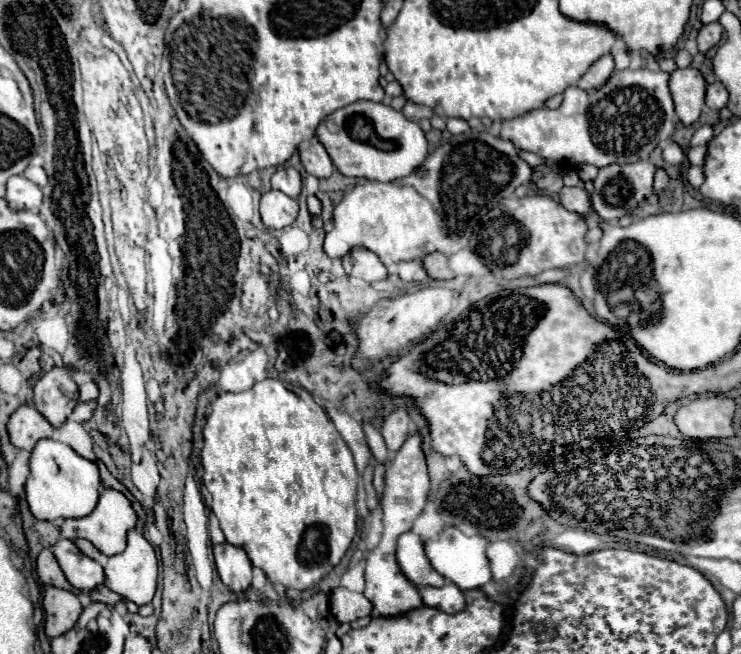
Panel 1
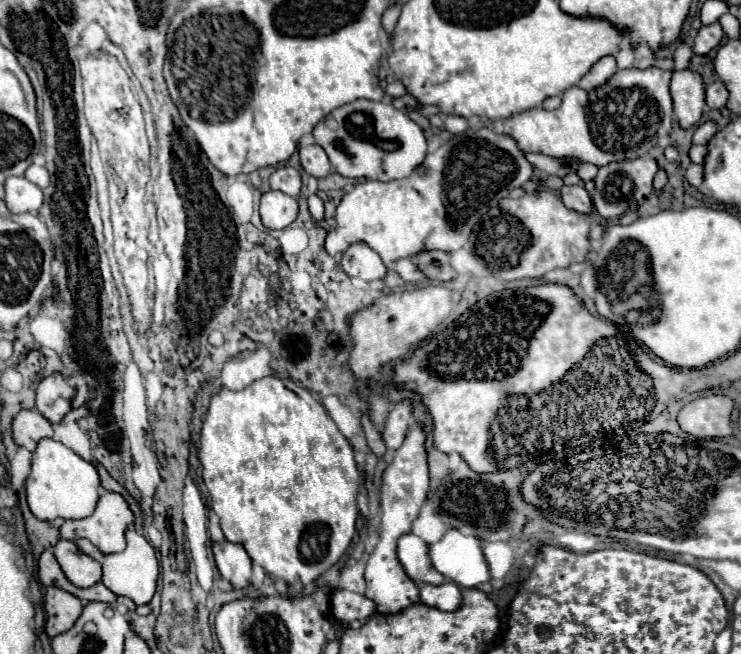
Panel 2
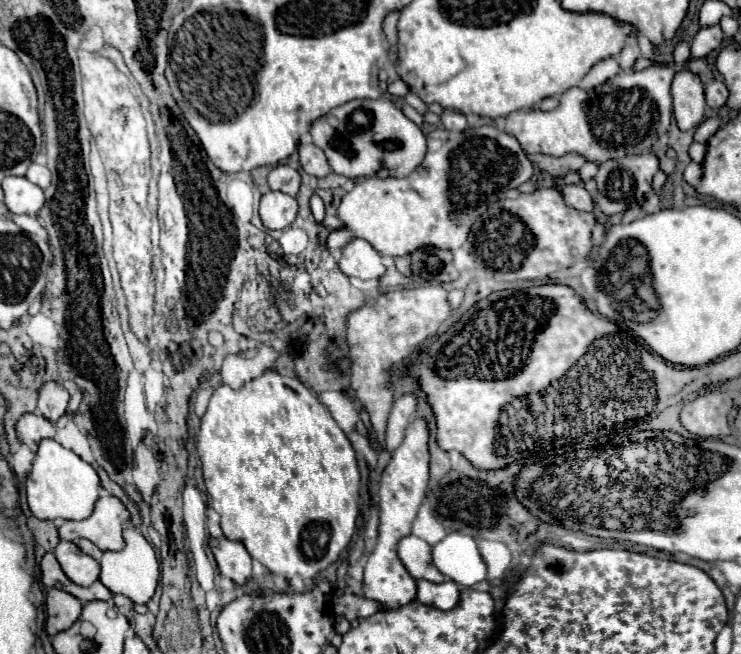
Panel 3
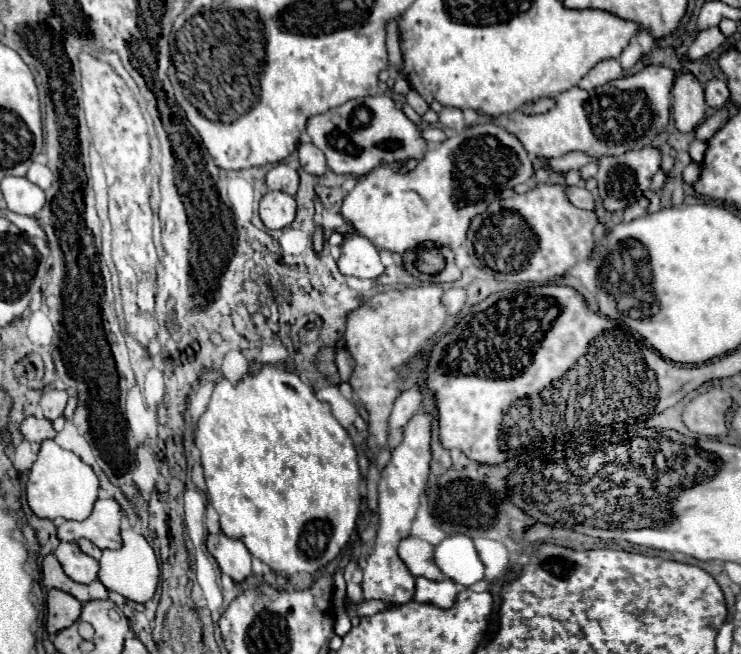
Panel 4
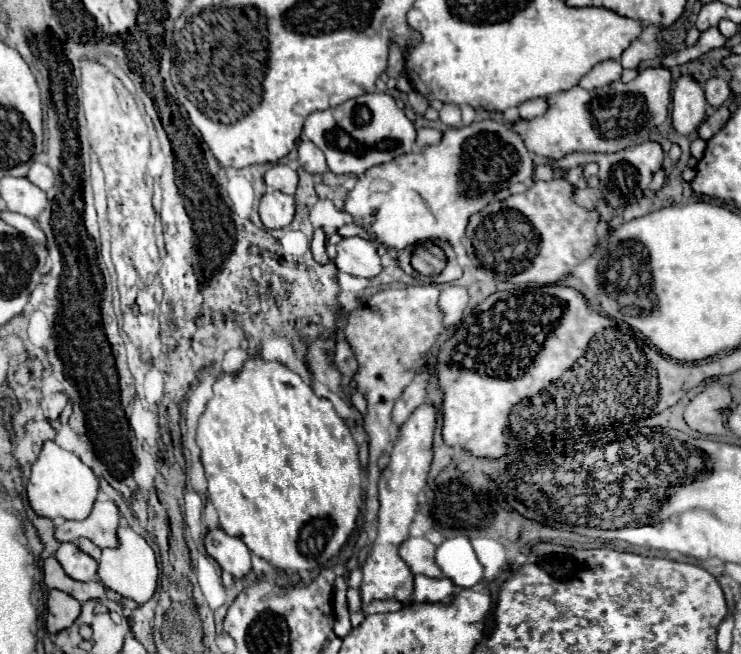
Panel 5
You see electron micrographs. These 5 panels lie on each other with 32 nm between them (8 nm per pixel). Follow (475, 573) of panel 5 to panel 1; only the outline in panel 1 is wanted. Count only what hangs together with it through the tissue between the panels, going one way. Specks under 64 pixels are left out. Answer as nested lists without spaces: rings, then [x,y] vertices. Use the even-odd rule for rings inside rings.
[[[448,526],[444,528],[438,540],[426,542],[426,556],[432,562],[434,570],[442,574],[448,582],[454,582],[460,590],[470,590],[470,588],[480,588],[492,580],[490,562],[486,558],[486,546],[488,546],[488,540],[482,538],[480,534],[466,536],[458,528]]]

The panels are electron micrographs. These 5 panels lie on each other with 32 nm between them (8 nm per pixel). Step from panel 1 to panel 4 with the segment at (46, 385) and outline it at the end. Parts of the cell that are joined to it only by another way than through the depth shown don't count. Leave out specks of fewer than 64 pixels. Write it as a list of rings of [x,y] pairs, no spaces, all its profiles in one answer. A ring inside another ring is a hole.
[[[50,390],[50,392],[42,394],[40,406],[42,406],[44,416],[48,420],[56,420],[56,418],[62,416],[62,412],[66,408],[66,402],[68,402],[68,394],[64,390]]]

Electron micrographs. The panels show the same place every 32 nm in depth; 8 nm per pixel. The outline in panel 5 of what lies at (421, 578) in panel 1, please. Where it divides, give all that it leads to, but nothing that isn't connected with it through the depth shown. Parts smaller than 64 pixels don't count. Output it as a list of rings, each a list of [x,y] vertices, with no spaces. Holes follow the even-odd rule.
[[[408,538],[400,546],[400,556],[414,574],[440,578],[442,572],[434,560],[434,554],[436,554],[436,546],[426,538]]]

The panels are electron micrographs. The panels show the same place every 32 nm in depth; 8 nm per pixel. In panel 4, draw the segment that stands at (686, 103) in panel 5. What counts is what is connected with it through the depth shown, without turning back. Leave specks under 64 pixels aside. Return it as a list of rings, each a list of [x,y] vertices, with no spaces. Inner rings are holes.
[[[690,72],[680,74],[672,86],[672,118],[680,132],[692,132],[704,120],[706,102],[698,78]]]

